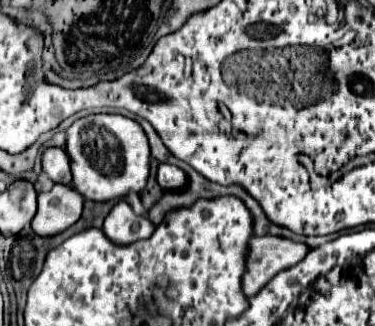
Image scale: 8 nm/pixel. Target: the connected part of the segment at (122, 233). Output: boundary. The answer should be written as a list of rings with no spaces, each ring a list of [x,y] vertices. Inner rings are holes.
[[[123,199],[119,203],[115,203],[115,207],[105,217],[105,225],[103,225],[105,235],[113,243],[119,243],[119,245],[147,239],[147,237],[151,237],[153,229],[155,229],[155,225],[145,215],[137,215],[129,207],[129,203]]]

